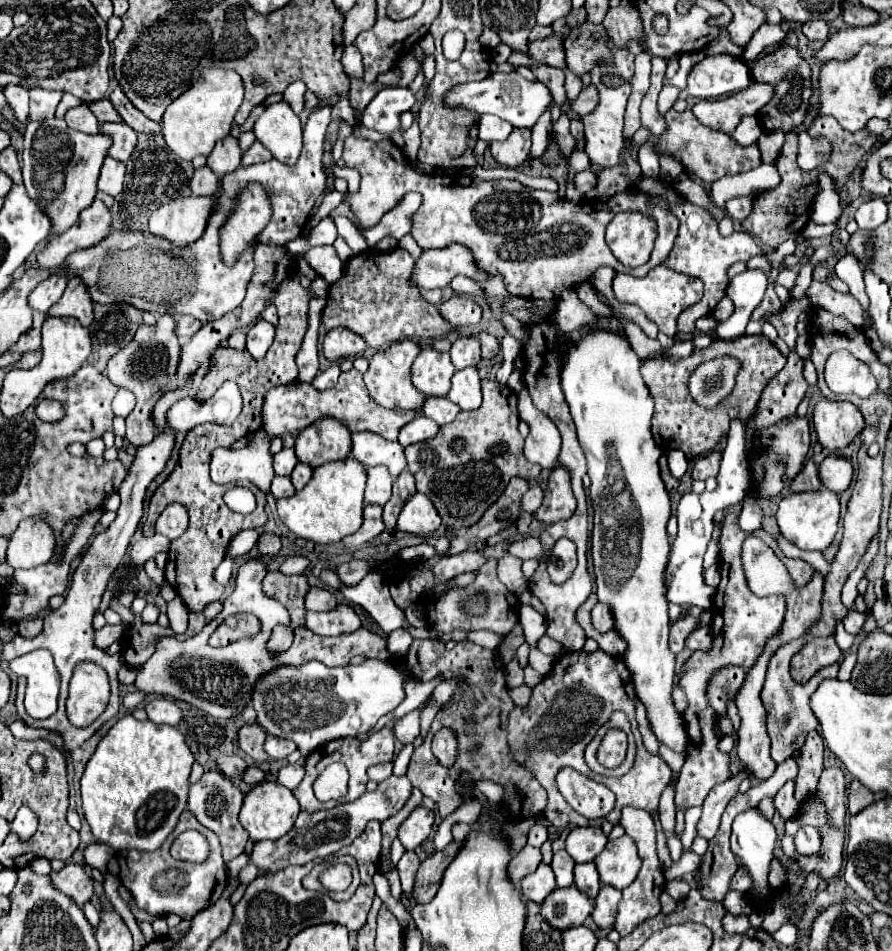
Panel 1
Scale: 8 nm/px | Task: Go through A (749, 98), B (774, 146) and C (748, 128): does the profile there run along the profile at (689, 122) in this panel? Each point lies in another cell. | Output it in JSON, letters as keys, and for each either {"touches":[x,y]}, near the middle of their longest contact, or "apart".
{"A":{"touches":[707,125]},"B":{"touches":[759,152]},"C":{"touches":[739,143]}}

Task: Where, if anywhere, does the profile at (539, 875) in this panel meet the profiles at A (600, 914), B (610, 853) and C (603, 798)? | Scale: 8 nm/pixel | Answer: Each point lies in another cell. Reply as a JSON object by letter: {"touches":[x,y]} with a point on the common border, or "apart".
{"A":"apart","B":"apart","C":"apart"}

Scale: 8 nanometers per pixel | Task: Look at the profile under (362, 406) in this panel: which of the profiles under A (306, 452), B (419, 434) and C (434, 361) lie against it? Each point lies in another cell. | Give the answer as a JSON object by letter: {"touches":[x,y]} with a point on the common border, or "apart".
{"A":{"touches":[329,416]},"B":{"touches":[404,425]},"C":"apart"}

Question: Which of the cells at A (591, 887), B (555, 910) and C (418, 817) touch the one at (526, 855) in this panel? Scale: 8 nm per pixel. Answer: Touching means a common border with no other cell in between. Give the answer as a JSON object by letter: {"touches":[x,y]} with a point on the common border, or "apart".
{"A":"apart","B":"apart","C":"apart"}

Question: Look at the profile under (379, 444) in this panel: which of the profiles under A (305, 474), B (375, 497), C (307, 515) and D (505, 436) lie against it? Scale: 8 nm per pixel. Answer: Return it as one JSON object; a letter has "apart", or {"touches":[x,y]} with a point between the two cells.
{"A":"apart","B":{"touches":[385,467]},"C":{"touches":[358,461]},"D":{"touches":[405,457]}}

